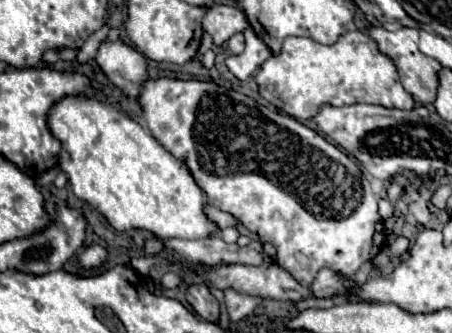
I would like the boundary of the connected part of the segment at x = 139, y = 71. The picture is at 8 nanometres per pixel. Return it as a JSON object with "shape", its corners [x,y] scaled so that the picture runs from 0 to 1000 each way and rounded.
{"shape":[[[228,123],[215,153],[215,195],[237,225],[237,237],[259,255],[277,291],[308,303],[312,261],[330,237],[321,177],[294,141],[281,141],[268,123],[237,129]]]}

